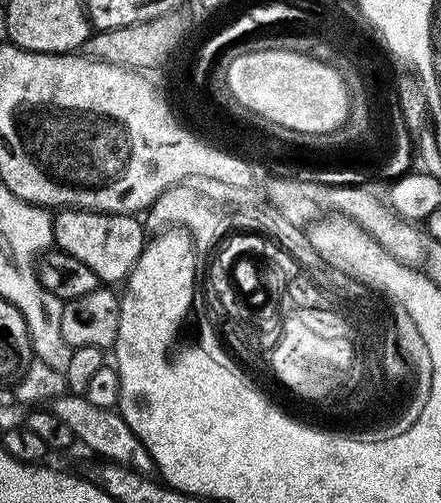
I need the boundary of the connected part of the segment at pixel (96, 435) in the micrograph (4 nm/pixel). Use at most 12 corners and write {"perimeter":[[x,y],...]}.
{"perimeter":[[71,392],[50,402],[73,437],[107,461],[155,477],[119,411]]}

